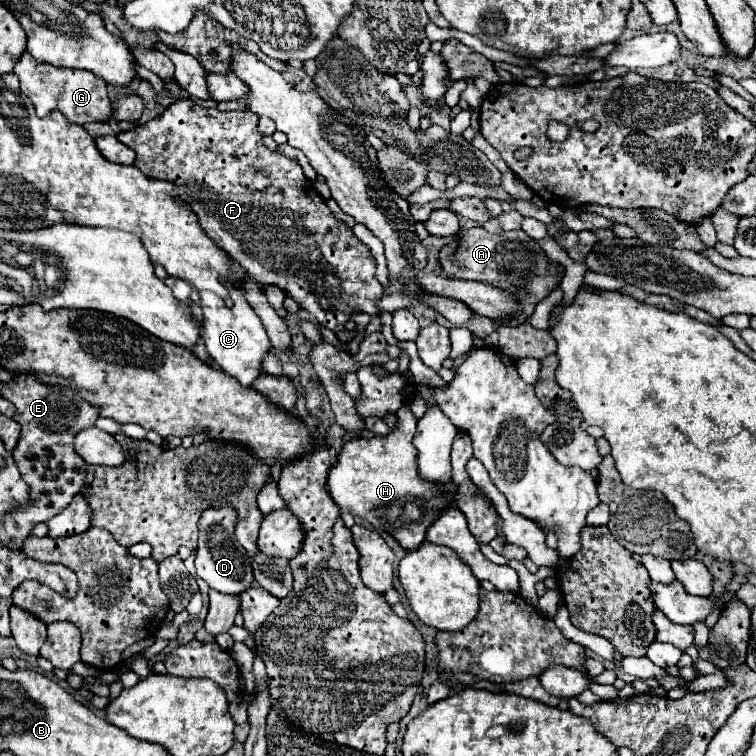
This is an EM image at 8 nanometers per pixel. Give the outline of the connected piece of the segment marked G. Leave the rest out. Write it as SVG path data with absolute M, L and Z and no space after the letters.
M24 52L14 66L14 74L20 78L20 90L32 100L36 114L46 116L52 110L60 110L70 122L86 124L86 122L108 122L112 116L112 100L108 96L108 84L102 78L72 68L58 68L48 62L34 60L28 52Z

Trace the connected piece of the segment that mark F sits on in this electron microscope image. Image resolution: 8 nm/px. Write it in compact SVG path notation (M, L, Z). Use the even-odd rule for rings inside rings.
M178 100L168 106L162 116L148 124L134 126L128 132L118 132L116 138L136 152L134 166L138 170L148 178L166 180L176 186L176 198L196 212L208 238L234 258L258 284L276 284L286 296L294 298L300 308L308 310L322 326L334 332L344 330L344 324L352 316L352 306L362 308L362 312L372 318L378 316L376 302L384 288L374 276L376 262L368 246L362 244L344 222L334 218L294 160L264 146L262 134L258 132L258 116L252 110L220 112L218 108L202 108L190 100ZM246 170L260 170L268 176L270 186L264 192L250 192L240 184L240 176Z

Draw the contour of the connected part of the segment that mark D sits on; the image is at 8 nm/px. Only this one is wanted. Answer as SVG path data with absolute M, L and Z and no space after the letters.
M220 506L220 508L208 508L202 512L200 522L198 522L198 548L196 548L196 574L214 590L224 592L224 594L242 594L250 586L254 586L254 576L252 568L248 564L246 550L238 544L234 536L238 514L232 506Z

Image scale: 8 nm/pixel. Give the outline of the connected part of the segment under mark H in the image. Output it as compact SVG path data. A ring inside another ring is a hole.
M408 406L400 408L400 420L396 428L386 436L372 436L372 438L356 438L344 444L342 454L338 456L338 462L330 468L328 474L328 490L334 502L340 506L340 510L352 512L360 516L360 520L368 522L376 530L384 530L392 534L392 538L406 550L418 550L420 544L426 538L426 530L430 524L438 520L438 516L446 510L446 506L452 506L458 498L458 486L452 482L450 486L436 486L434 482L426 482L418 474L418 452L412 446L412 436L416 430L416 416Z

